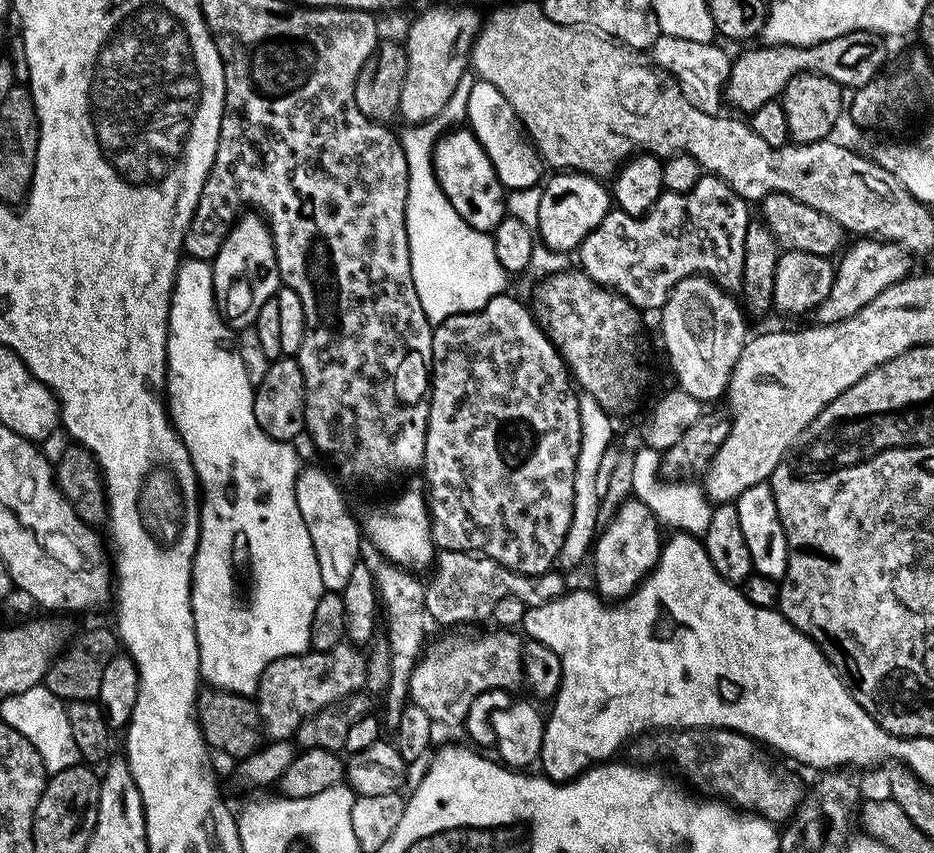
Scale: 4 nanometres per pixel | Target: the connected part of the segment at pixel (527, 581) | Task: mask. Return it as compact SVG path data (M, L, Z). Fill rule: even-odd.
M444 550L436 560L432 577L427 577L424 585L426 610L429 617L440 624L472 624L475 620L488 620L494 606L502 598L513 596L526 606L537 603L535 576L522 576L511 572L506 566L494 562L490 557L474 552L454 552Z

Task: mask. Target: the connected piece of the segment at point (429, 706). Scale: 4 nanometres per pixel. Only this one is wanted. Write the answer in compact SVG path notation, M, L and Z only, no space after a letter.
M495 630L480 636L477 640L468 640L465 644L436 644L427 649L416 663L416 669L408 683L408 695L411 703L422 706L426 714L430 714L433 725L445 724L448 728L460 728L464 717L470 710L470 702L478 698L483 692L493 692L499 688L513 690L521 686L524 680L523 672L523 648L521 637L512 630Z

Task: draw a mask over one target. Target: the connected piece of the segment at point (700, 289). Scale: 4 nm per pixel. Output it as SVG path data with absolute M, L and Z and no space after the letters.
M687 276L672 287L668 301L658 312L668 364L676 375L675 383L701 402L716 400L719 396L721 399L727 393L732 371L746 343L745 313L741 305L728 296L731 295L707 276Z

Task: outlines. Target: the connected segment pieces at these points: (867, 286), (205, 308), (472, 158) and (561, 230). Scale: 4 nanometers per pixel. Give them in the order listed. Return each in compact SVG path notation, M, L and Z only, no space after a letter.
M860 238L855 242L857 244L852 249L849 247L839 257L840 264L838 260L835 265L834 286L830 286L830 294L826 294L824 301L816 308L814 313L816 324L837 324L858 314L858 310L874 302L874 298L882 294L882 290L894 286L913 271L913 257L900 244L875 238Z
M185 259L176 270L176 280L172 283L172 305L168 311L168 378L166 381L166 407L171 422L176 428L176 432L182 438L182 442L190 454L190 462L196 471L196 482L200 485L200 541L198 542L196 557L192 560L192 613L194 614L194 626L196 627L198 650L200 651L200 674L211 687L218 688L221 692L237 692L239 696L252 696L260 681L262 670L266 670L266 666L270 662L274 662L278 658L286 658L287 656L301 656L304 652L309 651L310 622L314 618L314 606L318 606L318 598L326 591L326 589L322 582L322 574L318 570L318 558L314 554L314 542L310 542L310 530L306 530L306 522L302 522L302 514L300 513L300 507L298 506L298 498L296 497L296 477L299 476L302 471L302 463L300 464L299 458L296 457L296 452L292 449L293 445L291 443L270 438L258 426L258 422L254 418L254 398L252 397L254 386L250 382L250 378L246 378L246 366L242 366L242 358L240 357L239 351L232 349L231 352L231 350L228 349L228 343L230 343L231 340L233 343L233 329L225 324L223 318L220 317L220 311L216 308L216 295L214 294L211 263L206 260Z
M467 127L448 130L440 137L433 150L433 170L450 205L470 227L490 234L496 229L498 222L502 222L506 214L506 189L500 183L486 150L482 150L478 138Z
M561 171L552 177L539 189L540 201L536 204L536 220L534 228L542 241L543 247L553 252L565 254L579 249L580 244L606 218L606 214L613 207L614 201L609 189L604 188L595 176L585 176L583 172Z

